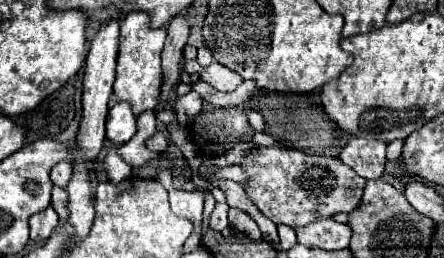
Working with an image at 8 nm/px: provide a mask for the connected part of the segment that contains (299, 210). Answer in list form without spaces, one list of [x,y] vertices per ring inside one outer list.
[[[279,145],[251,149],[241,165],[249,175],[245,191],[257,209],[275,225],[283,223],[293,229],[311,223],[315,217],[333,217],[341,211],[351,213],[361,203],[365,187],[365,179],[341,163],[339,157],[307,155]]]

